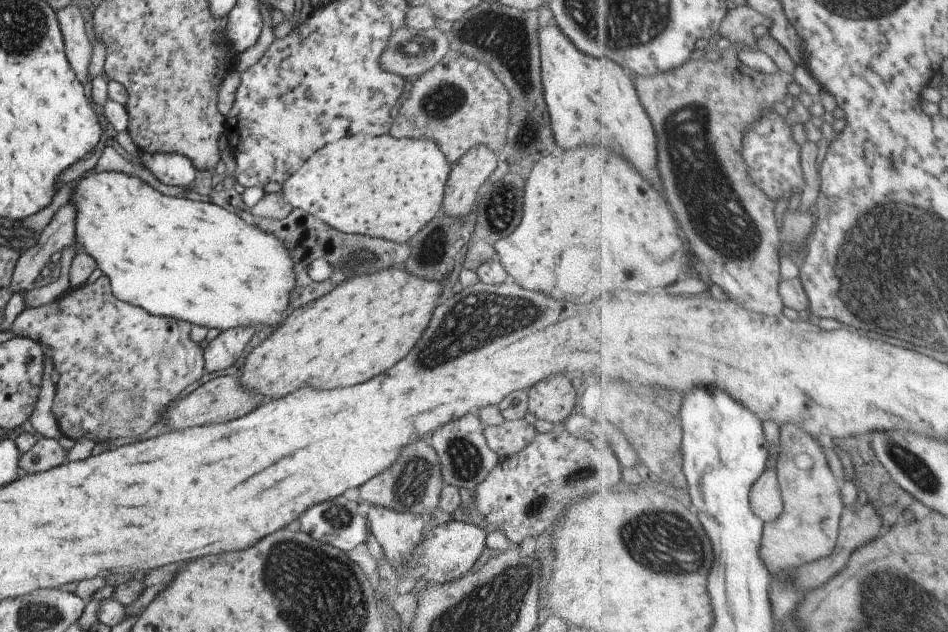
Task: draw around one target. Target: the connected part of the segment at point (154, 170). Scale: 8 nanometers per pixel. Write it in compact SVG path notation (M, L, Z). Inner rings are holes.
M137 151L143 164L165 186L189 186L193 184L196 169L181 154L145 154Z

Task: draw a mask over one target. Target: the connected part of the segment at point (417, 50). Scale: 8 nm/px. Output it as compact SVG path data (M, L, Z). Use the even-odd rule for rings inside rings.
M401 26L387 38L387 44L379 56L379 66L381 70L397 74L401 78L414 78L433 68L445 56L447 50L449 44L445 34L434 26L424 31Z

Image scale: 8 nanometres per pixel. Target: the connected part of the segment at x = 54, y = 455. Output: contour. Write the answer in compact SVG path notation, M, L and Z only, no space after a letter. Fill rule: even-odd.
M39 438L27 452L20 454L17 464L25 473L34 474L63 465L66 459L67 452L61 442L53 438Z

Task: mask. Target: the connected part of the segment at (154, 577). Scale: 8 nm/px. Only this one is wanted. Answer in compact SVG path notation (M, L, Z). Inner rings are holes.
M171 564L171 566L163 566L163 568L157 568L155 572L147 574L143 582L143 590L131 604L125 606L126 616L139 616L142 610L154 600L154 597L165 590L167 586L167 580L171 580L171 576L181 568L181 564Z

